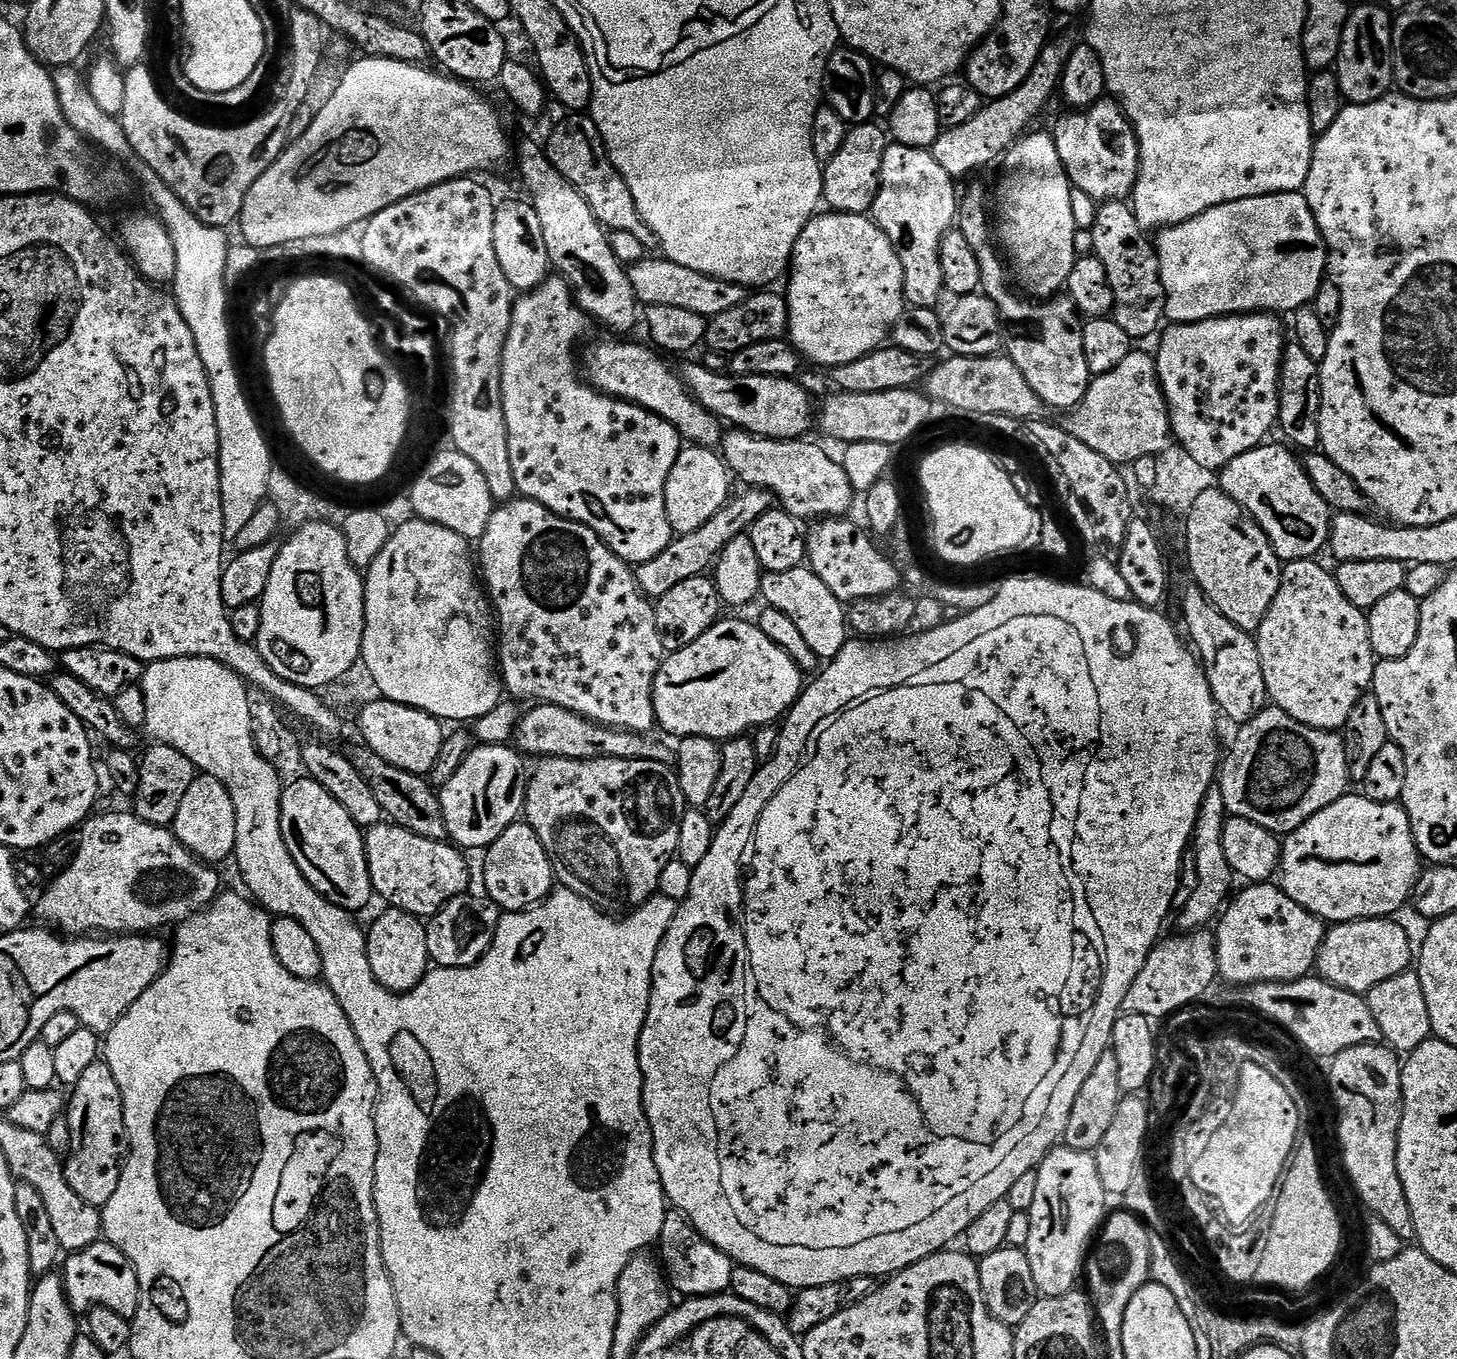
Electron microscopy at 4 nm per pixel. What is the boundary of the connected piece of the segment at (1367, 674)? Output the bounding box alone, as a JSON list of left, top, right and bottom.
[1254,559,1378,732]

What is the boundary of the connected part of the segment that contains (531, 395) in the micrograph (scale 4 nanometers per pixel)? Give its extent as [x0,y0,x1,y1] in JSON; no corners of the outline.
[500,275,682,564]

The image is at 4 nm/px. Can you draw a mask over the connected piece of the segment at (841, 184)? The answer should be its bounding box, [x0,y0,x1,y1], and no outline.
[823,122,890,216]

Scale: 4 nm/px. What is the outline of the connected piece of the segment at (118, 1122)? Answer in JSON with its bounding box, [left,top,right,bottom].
[64,1062,130,1209]

